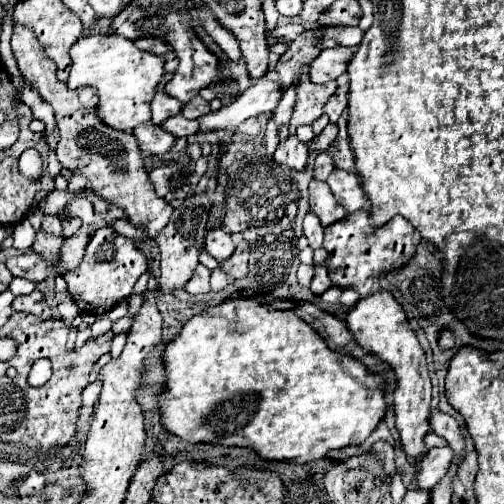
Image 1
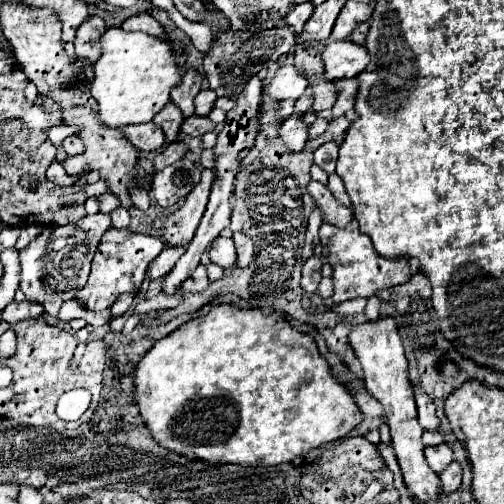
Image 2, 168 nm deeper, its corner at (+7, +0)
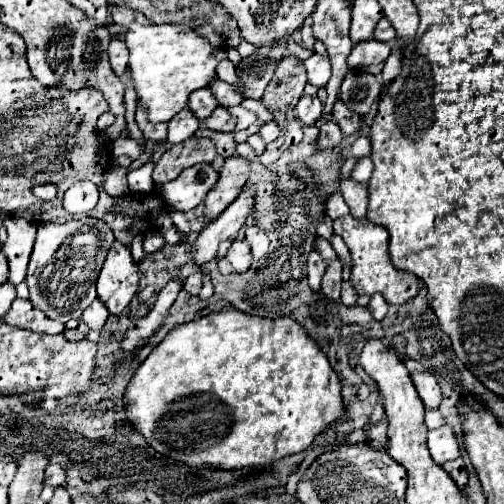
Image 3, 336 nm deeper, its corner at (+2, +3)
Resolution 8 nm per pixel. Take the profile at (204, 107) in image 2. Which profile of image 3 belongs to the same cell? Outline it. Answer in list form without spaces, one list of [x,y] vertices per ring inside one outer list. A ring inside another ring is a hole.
[[[215,80],[213,86],[211,86],[211,92],[213,92],[213,96],[217,96],[219,104],[225,106],[225,108],[237,106],[237,104],[241,104],[245,100],[245,96],[241,92],[237,92],[235,86],[231,86],[231,84],[223,82],[223,80]]]

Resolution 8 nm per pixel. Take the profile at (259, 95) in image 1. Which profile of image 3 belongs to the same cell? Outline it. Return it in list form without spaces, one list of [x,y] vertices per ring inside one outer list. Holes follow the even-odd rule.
[[[313,54],[311,58],[303,60],[305,70],[307,70],[307,78],[311,84],[315,86],[325,86],[331,78],[331,60],[327,56],[321,54]]]

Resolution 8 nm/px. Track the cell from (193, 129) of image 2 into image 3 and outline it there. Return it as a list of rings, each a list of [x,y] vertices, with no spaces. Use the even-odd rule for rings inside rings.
[[[219,106],[213,116],[209,116],[209,120],[205,120],[205,126],[211,130],[219,130],[219,132],[233,132],[237,124],[237,118],[229,114],[227,108]]]

